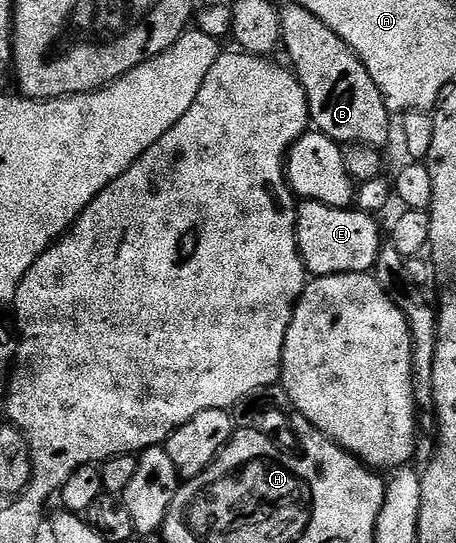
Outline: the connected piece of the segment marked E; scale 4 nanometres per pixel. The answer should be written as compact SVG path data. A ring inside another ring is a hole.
M300 200L295 214L295 238L303 266L312 278L342 273L371 273L378 261L385 233L379 230L374 216L362 213L358 207L338 209L325 203Z

